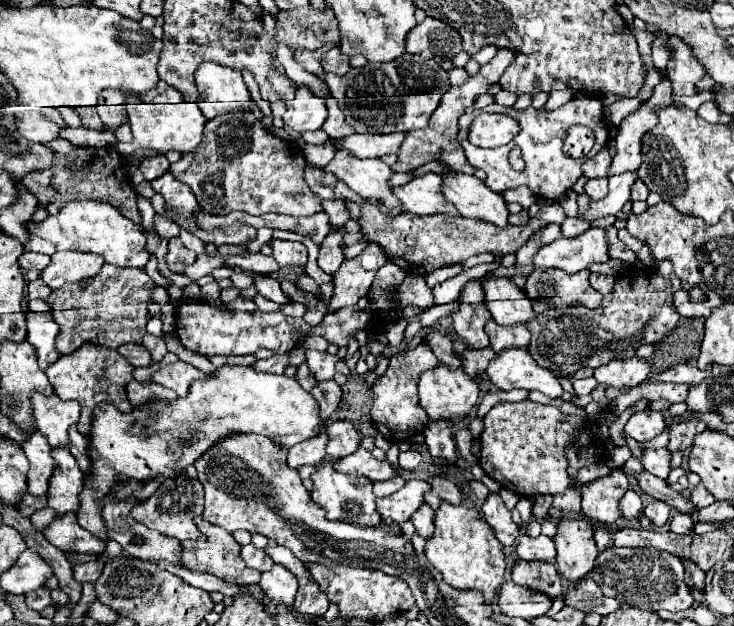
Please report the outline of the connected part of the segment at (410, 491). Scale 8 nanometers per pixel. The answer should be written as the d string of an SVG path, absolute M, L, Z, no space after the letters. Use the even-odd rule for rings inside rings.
M409 480L401 490L387 498L377 500L377 512L381 518L391 518L395 522L405 522L413 516L413 512L423 504L423 494L429 490L423 480Z

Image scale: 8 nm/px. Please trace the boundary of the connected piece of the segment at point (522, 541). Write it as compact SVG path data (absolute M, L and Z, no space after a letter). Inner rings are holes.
M523 534L519 540L517 540L517 556L521 560L541 560L541 562L549 562L557 556L555 552L555 544L551 538L547 536L537 536L537 538L531 538L527 534Z

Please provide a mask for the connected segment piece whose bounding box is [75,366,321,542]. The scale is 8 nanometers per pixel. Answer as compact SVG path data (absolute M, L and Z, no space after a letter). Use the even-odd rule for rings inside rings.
M219 366L207 380L195 380L187 396L173 402L151 400L149 404L133 408L129 414L101 402L93 410L91 432L87 436L91 468L83 478L79 510L75 512L77 522L108 542L107 526L101 516L101 498L119 484L147 484L155 478L181 476L185 468L201 458L211 446L235 434L261 434L275 444L291 448L319 432L317 402L295 378L257 372L251 366ZM161 416L169 416L169 420L161 420Z

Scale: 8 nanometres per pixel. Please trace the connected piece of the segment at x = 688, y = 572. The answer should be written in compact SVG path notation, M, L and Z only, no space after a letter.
M681 558L683 566L685 566L685 584L687 586L697 586L699 590L703 590L703 582L705 582L705 572L701 572L691 560Z

